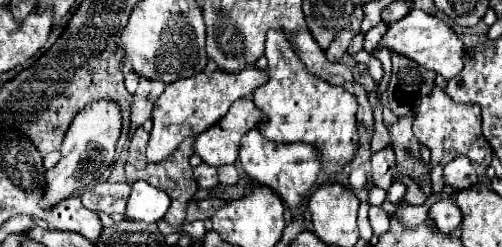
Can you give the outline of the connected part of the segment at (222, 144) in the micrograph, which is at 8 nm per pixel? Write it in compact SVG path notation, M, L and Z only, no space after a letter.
M251 98L237 100L233 108L229 108L229 116L221 118L209 132L203 132L197 136L193 150L195 154L201 156L201 160L209 166L225 166L233 164L237 160L237 150L239 150L239 140L241 136L255 128L263 120L263 114Z

